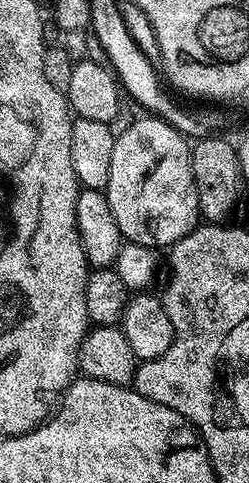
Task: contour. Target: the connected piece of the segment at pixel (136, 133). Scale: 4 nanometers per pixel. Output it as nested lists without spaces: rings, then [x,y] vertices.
[[[146,118],[150,120],[138,120],[135,124],[127,126],[123,132],[117,133],[112,150],[112,174],[108,174],[108,186],[104,189],[108,198],[108,206],[112,206],[112,214],[116,217],[116,226],[120,226],[120,234],[123,241],[132,244],[143,244],[155,250],[166,250],[174,245],[180,238],[188,235],[193,228],[197,228],[200,223],[200,213],[198,210],[198,195],[196,194],[196,182],[192,178],[192,162],[190,161],[191,141],[181,132],[164,119]]]

